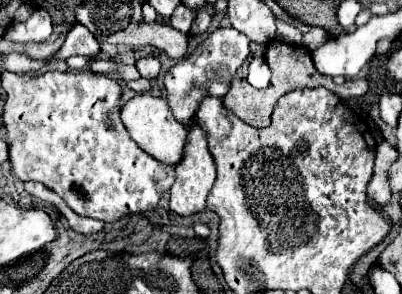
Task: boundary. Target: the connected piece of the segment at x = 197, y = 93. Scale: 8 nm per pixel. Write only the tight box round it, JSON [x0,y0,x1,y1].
[166,27,250,125]

